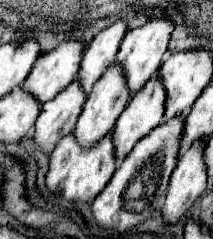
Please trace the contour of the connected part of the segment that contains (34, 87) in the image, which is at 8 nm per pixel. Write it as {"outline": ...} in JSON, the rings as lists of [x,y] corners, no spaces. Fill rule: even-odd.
{"outline":[[[76,40],[60,44],[56,50],[42,54],[28,74],[22,90],[32,94],[40,104],[60,94],[78,74],[82,60],[82,44]]]}

